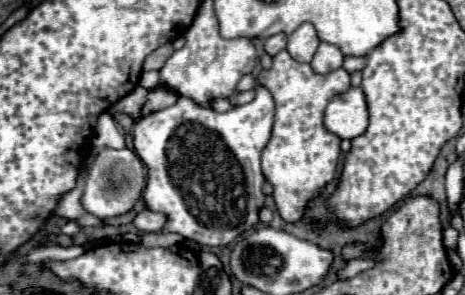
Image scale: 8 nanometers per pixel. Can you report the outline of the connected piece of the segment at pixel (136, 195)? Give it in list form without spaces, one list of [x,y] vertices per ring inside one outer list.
[[[103,148],[103,152],[95,158],[91,172],[85,180],[85,192],[81,204],[89,214],[95,214],[99,218],[121,216],[135,206],[135,202],[141,198],[143,188],[145,188],[145,166],[137,158],[137,154],[127,148],[123,150]]]

